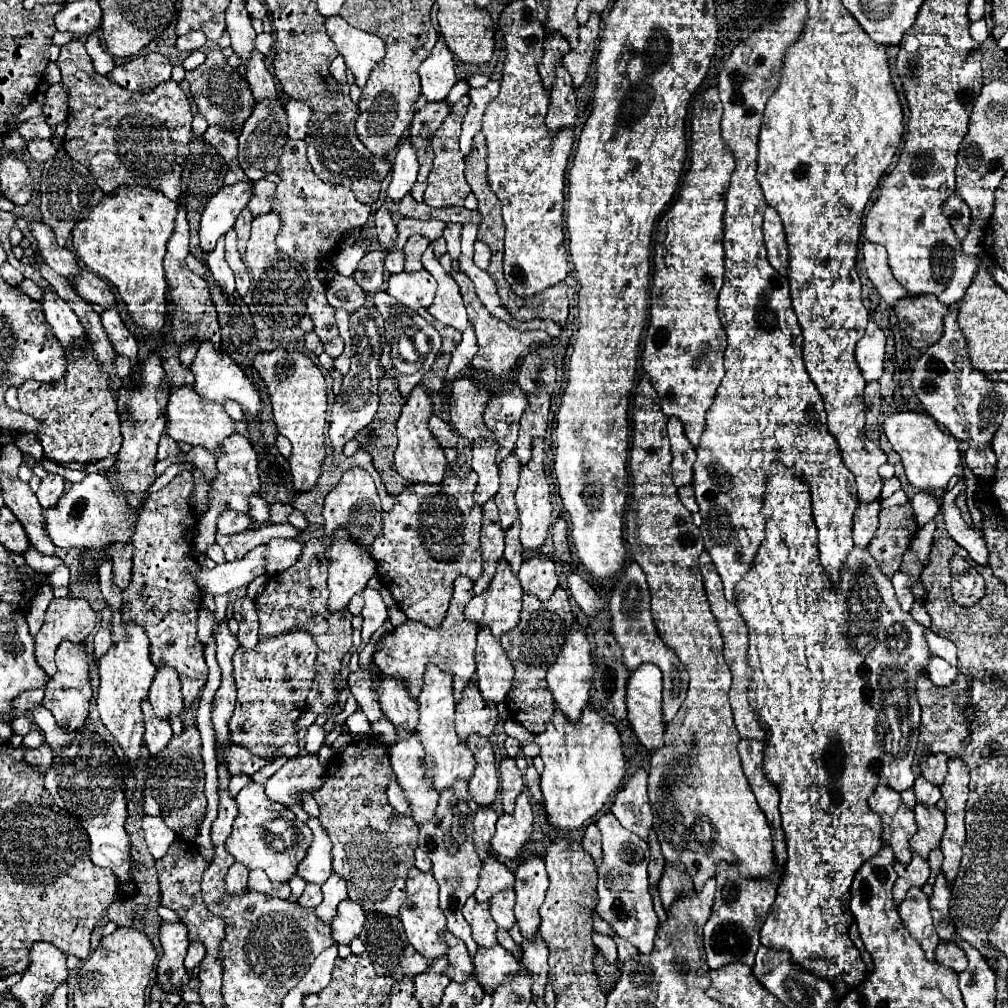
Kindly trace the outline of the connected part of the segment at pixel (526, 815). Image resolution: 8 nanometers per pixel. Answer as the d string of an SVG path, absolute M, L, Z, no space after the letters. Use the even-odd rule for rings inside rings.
M521 793L515 801L515 811L503 813L497 819L497 831L491 839L491 847L497 855L515 859L521 853L521 847L529 841L533 831L533 813L531 803L525 793Z

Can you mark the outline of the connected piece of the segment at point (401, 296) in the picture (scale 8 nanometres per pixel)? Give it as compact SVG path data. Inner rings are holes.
M425 269L415 273L397 273L387 281L387 293L401 301L405 307L417 311L433 303L437 291L437 281Z

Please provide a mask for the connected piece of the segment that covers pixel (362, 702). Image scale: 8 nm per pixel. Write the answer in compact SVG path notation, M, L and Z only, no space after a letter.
M357 669L355 673L349 673L347 681L349 681L349 689L351 689L353 697L357 699L359 707L363 709L367 719L371 723L381 719L383 713L379 709L377 693L373 693L373 673L371 673L371 669Z

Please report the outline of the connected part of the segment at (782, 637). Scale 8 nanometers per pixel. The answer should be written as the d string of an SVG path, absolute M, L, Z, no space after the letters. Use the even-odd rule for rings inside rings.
M773 463L773 471L767 477L767 491L763 495L763 513L767 517L765 521L765 539L757 551L757 557L753 559L753 565L749 573L737 583L737 609L741 617L745 619L749 627L749 649L747 649L747 661L751 667L751 684L749 685L750 705L757 714L757 721L767 733L765 737L765 761L763 761L763 773L765 777L779 789L781 795L781 821L783 821L783 833L787 843L787 863L785 863L785 875L777 887L775 903L769 909L769 915L761 927L761 943L775 947L775 949L787 949L795 963L803 965L807 971L811 971L817 977L823 977L827 981L843 981L847 985L857 985L865 981L865 963L849 939L849 927L853 923L853 915L849 911L847 899L849 899L849 887L853 881L853 875L857 873L859 865L865 863L869 857L881 849L881 819L875 811L869 809L867 797L875 791L877 781L889 771L889 783L893 789L909 789L915 783L913 775L913 759L917 749L917 735L919 735L919 703L917 703L917 677L929 675L929 659L933 657L927 641L925 641L925 627L919 625L911 613L905 613L899 607L895 589L891 585L891 579L887 579L877 561L871 557L867 549L853 547L843 569L839 583L831 583L827 571L819 563L819 549L817 549L817 527L811 513L811 491L807 481L797 477L791 469L787 469L783 463Z

